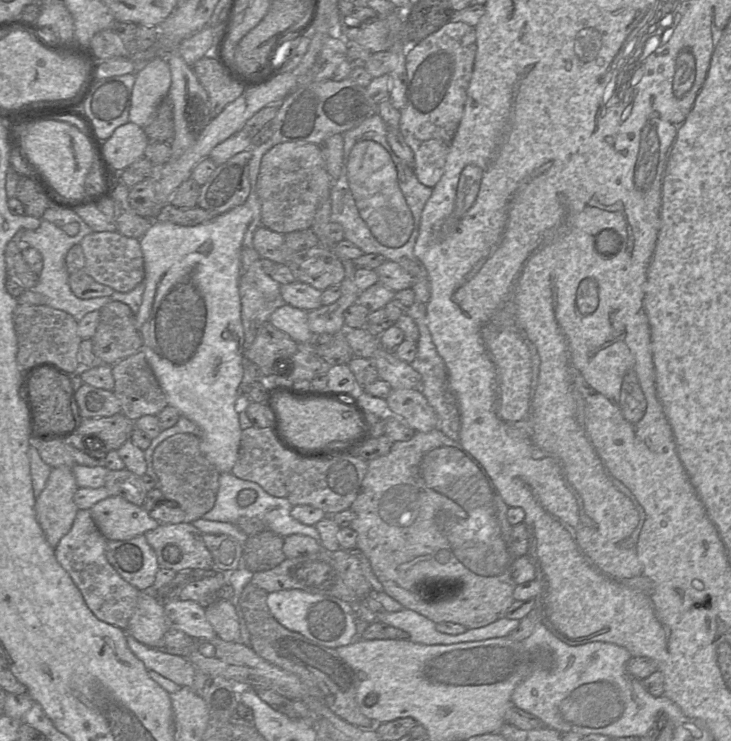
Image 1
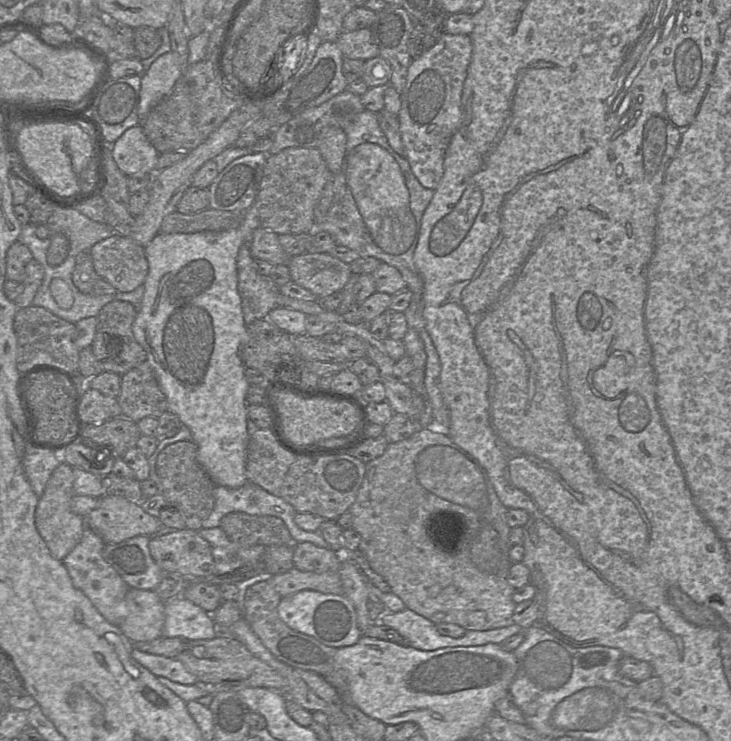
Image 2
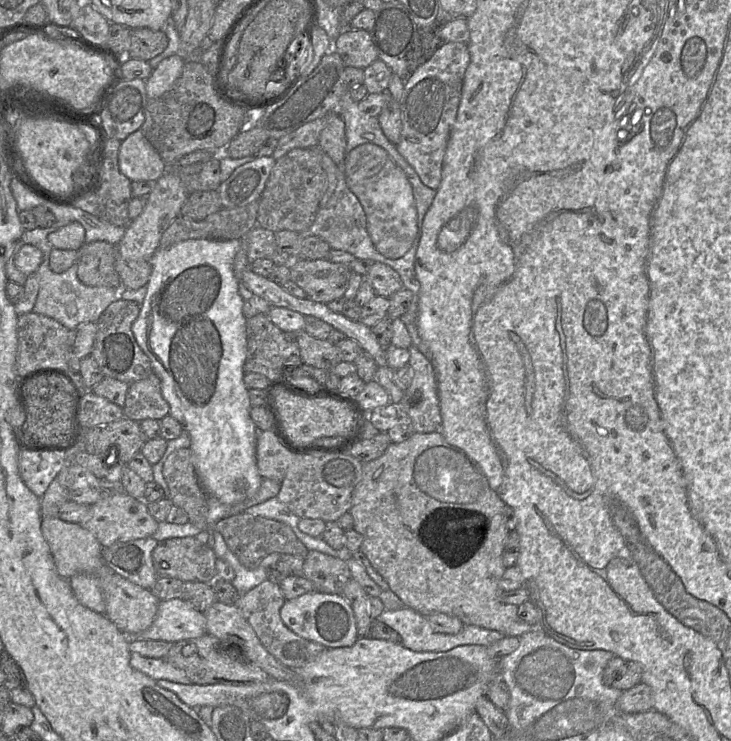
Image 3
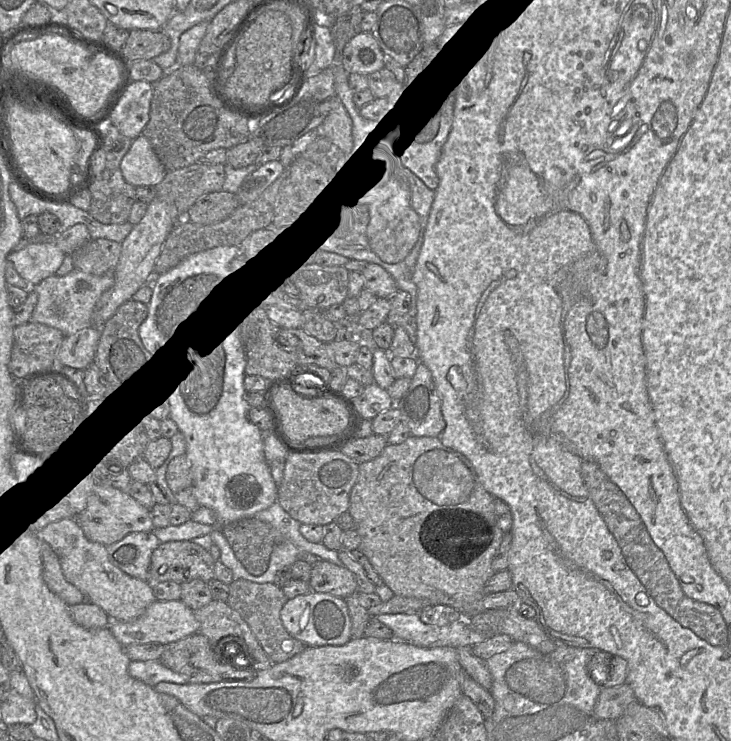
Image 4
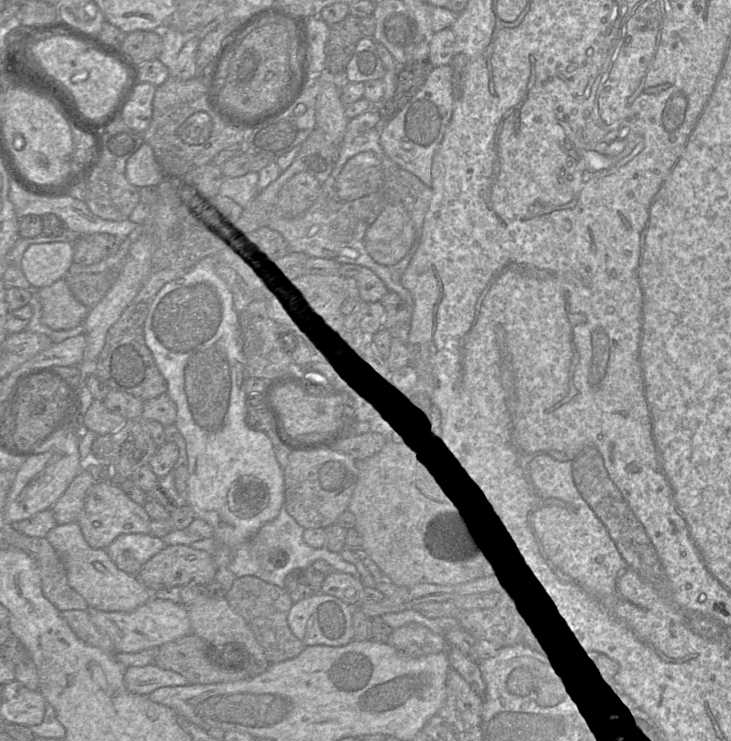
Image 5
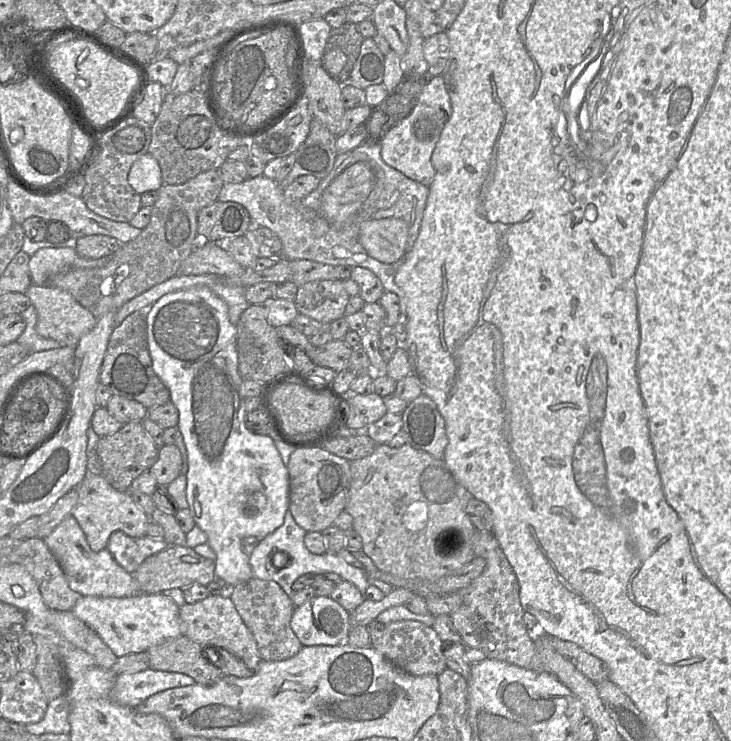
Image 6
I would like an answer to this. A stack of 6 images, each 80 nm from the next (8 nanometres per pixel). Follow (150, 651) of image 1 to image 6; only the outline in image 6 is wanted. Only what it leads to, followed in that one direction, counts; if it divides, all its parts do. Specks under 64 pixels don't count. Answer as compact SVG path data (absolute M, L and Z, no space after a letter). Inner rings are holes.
M148 668L137 673L117 675L110 697L122 706L136 708L158 692L194 683L193 678L183 673Z

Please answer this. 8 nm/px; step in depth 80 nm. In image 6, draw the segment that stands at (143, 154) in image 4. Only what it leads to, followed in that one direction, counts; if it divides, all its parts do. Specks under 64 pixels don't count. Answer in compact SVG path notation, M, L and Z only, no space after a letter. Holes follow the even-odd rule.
M149 152L132 164L128 183L140 195L152 190L158 191L163 185L160 166Z

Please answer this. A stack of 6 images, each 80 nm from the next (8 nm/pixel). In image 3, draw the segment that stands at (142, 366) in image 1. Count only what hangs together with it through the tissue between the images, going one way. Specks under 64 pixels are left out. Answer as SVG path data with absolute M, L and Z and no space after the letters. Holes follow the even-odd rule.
M155 372L129 385L123 411L125 418L137 422L161 420L170 414L170 405L162 394L161 382Z

